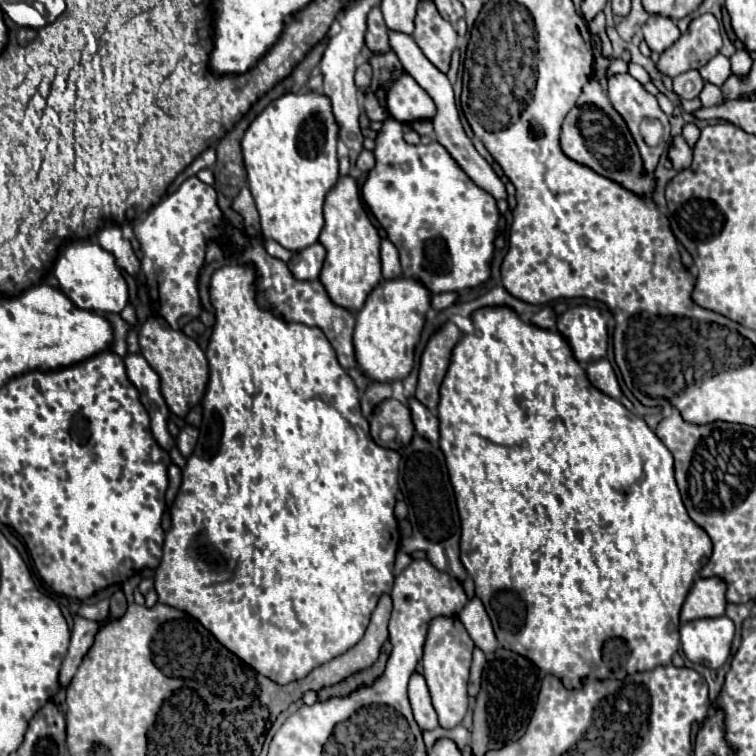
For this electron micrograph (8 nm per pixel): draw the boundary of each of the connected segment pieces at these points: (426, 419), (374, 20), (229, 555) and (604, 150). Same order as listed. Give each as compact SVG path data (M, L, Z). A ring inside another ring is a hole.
M408 398L408 408L412 412L412 422L416 426L416 432L430 442L438 442L438 418L416 398Z
M372 8L372 12L368 14L366 46L374 54L384 54L384 52L390 52L392 50L390 44L388 44L388 28L384 24L384 16L382 16L380 8Z
M230 264L216 270L210 282L210 300L216 308L216 326L206 350L210 362L210 382L202 404L202 434L192 456L186 460L186 466L182 470L182 486L174 500L174 506L170 508L172 528L164 540L162 560L154 576L154 590L158 594L158 602L178 608L196 618L206 630L214 634L214 638L222 646L256 668L256 672L276 680L278 684L288 684L302 680L314 668L356 646L366 632L370 614L376 608L378 598L384 594L384 590L392 590L392 566L401 542L398 522L394 516L400 454L378 446L370 438L368 420L360 412L358 390L346 370L338 364L334 348L330 346L324 332L306 324L284 322L258 308L254 300L252 266ZM220 576L232 576L232 580L228 580L228 584L220 584Z
M590 80L576 106L568 112L564 124L562 124L562 134L560 134L560 146L562 152L592 168L594 172L622 184L624 188L636 192L636 194L648 194L648 190L654 186L654 180L650 176L642 176L642 160L638 154L638 148L632 140L632 134L628 132L622 116L612 108L608 96L602 92L600 84L596 80Z

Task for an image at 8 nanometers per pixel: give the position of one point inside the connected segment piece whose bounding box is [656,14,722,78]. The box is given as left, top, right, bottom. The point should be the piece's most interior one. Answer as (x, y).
(701, 42)

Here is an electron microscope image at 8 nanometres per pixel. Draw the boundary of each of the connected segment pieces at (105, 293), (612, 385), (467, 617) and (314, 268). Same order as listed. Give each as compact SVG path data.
M78 240L76 244L64 244L54 264L54 276L60 282L62 292L82 310L94 310L102 314L120 314L130 300L128 284L114 264L114 256L102 252L94 242Z
M606 358L588 364L586 366L586 376L592 382L592 386L598 388L600 392L604 392L606 396L616 398L616 400L622 396L616 374L614 374L614 370L612 370L612 366L610 366L610 362Z
M474 596L474 598L470 598L466 602L466 606L460 610L458 618L464 624L464 628L468 630L474 644L484 654L490 654L490 652L496 650L496 636L494 636L492 624L490 624L490 618L488 618L488 614L484 610L484 604L482 604L482 600L478 596Z
M314 242L294 252L292 260L288 262L288 268L298 280L316 280L320 276L324 258L326 258L326 248L320 242Z

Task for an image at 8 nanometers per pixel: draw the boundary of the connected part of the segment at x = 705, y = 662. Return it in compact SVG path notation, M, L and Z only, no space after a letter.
M728 616L700 618L686 622L680 628L680 640L686 658L714 670L728 660L732 638L734 622Z

